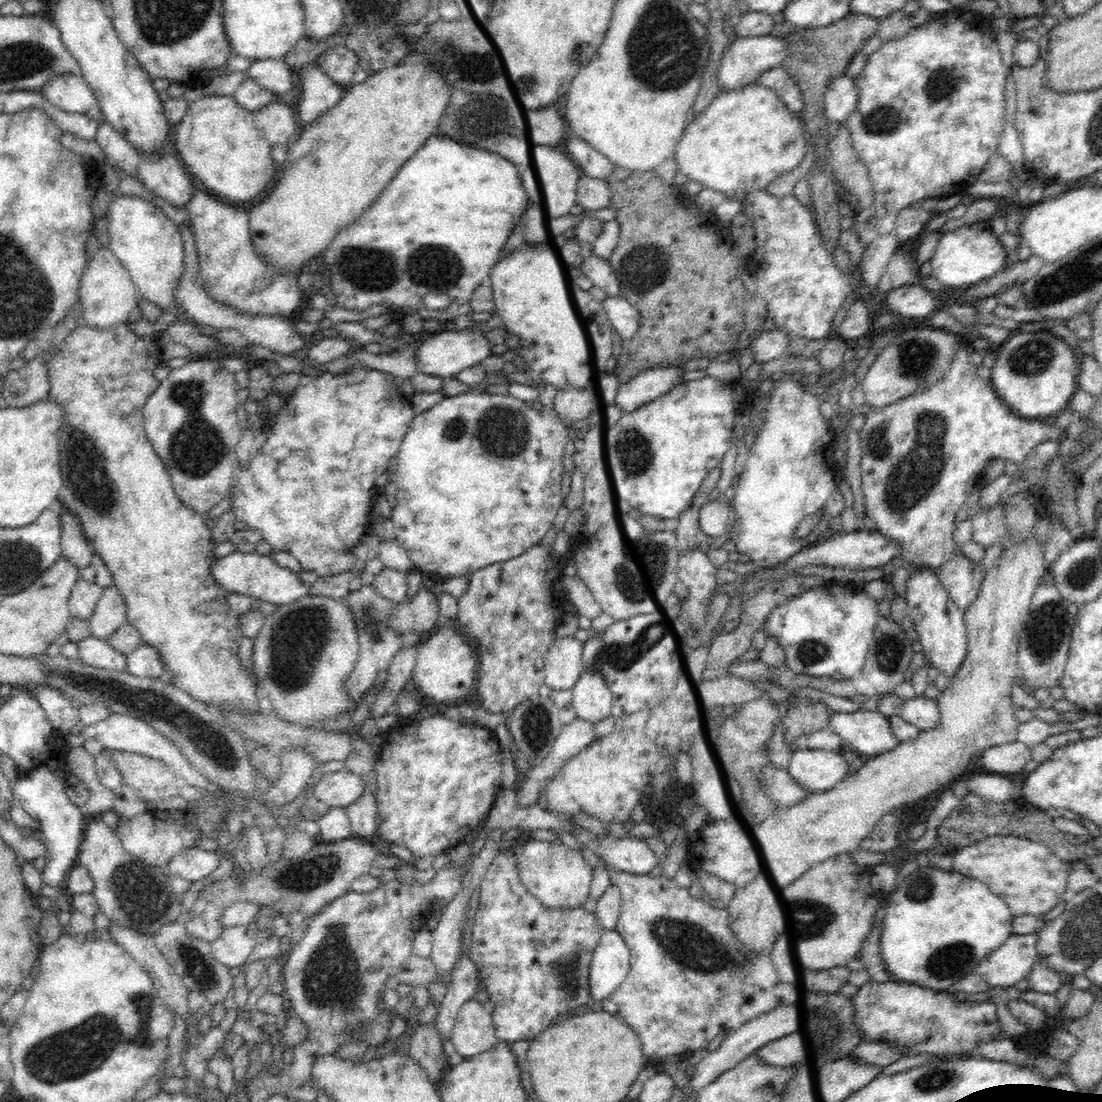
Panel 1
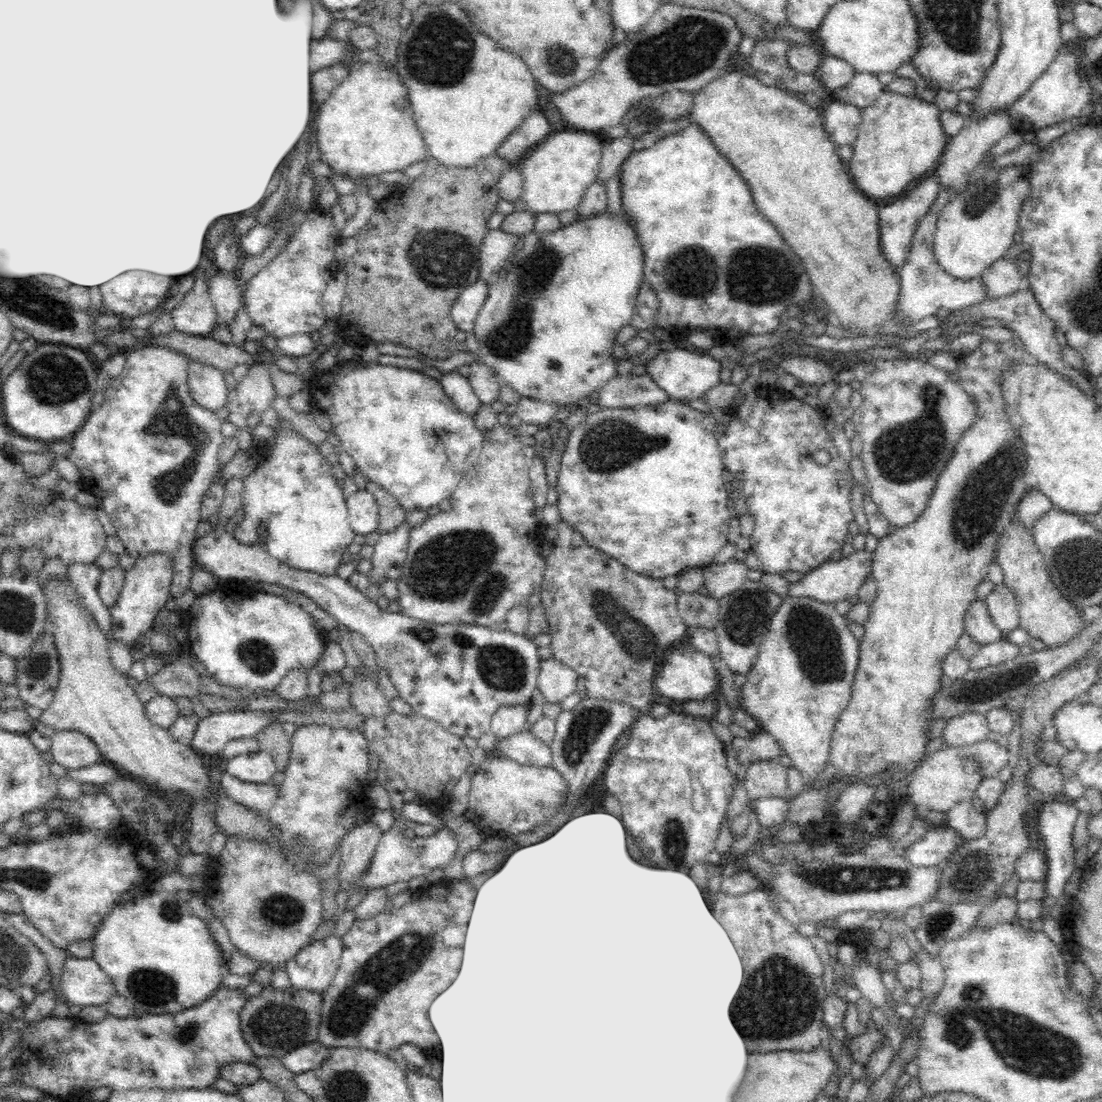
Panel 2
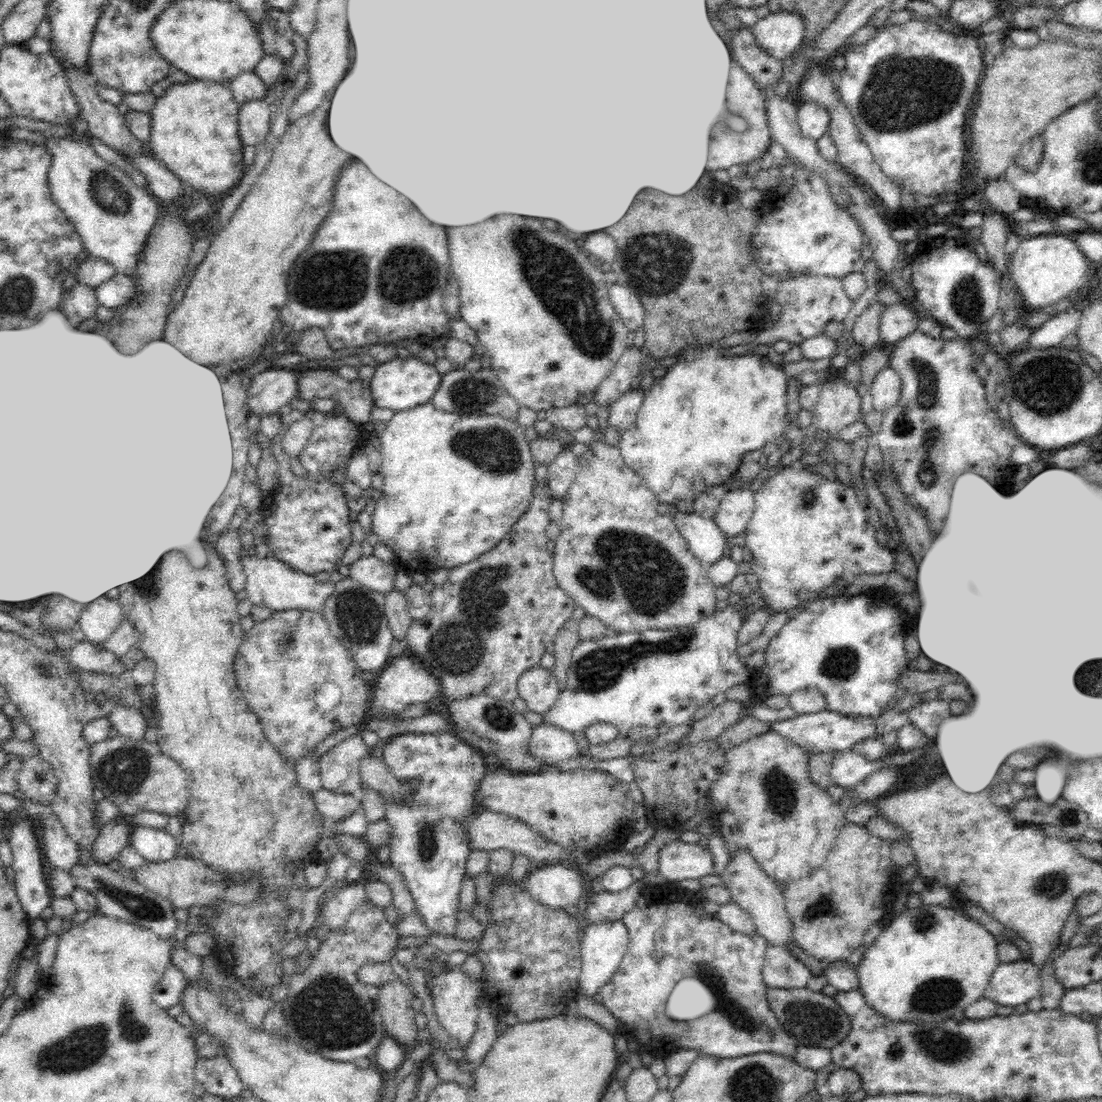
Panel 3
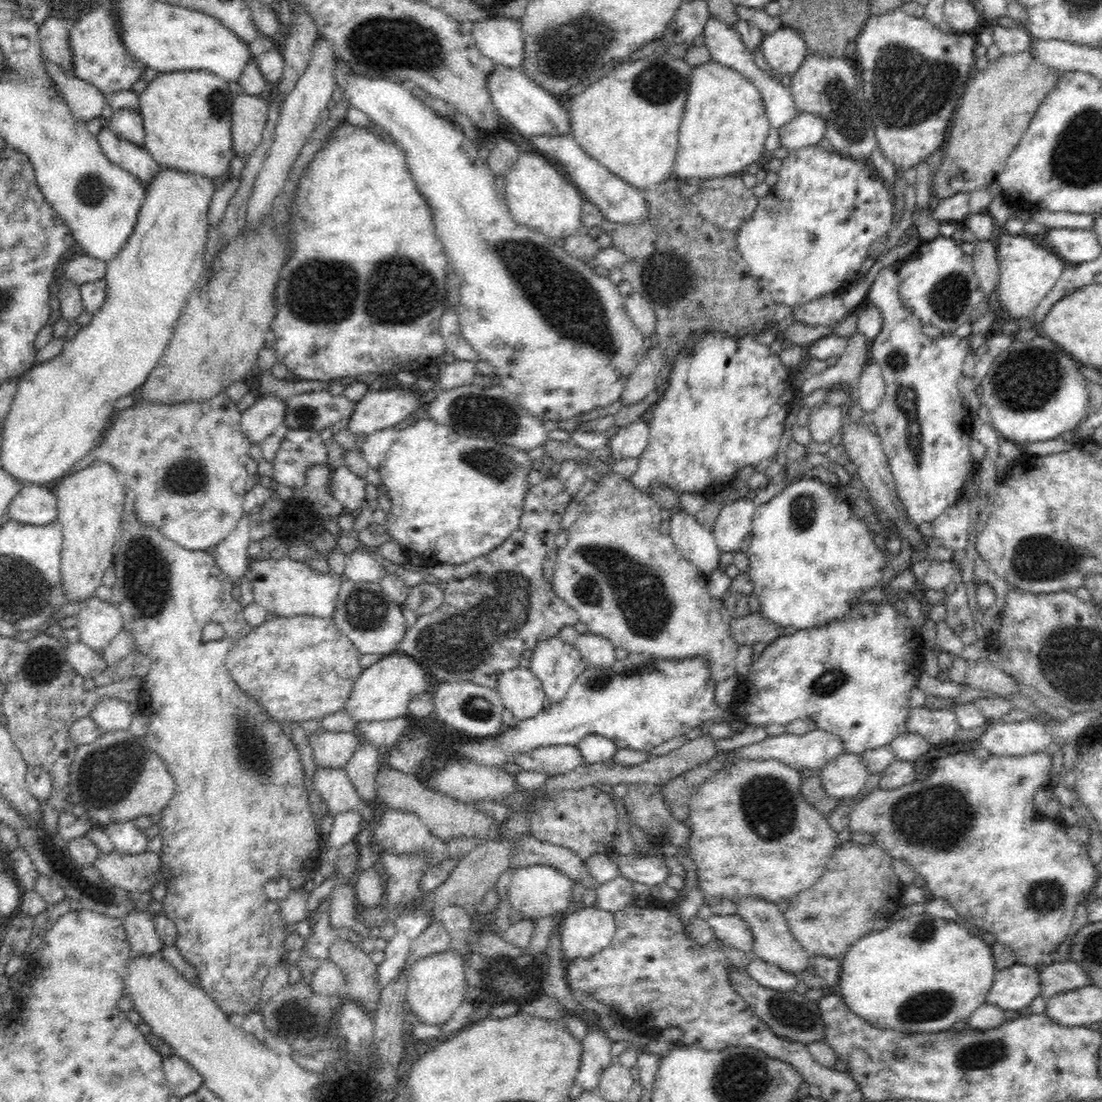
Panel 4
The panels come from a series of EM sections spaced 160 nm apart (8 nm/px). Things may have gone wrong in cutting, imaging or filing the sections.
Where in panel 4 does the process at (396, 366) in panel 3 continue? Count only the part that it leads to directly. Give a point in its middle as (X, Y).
(379, 409)

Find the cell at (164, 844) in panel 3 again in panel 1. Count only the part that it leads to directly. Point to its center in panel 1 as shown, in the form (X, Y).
(195, 864)

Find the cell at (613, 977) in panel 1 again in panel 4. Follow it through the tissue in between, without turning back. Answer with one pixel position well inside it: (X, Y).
(586, 932)

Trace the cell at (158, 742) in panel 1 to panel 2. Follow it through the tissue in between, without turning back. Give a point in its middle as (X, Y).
(966, 729)

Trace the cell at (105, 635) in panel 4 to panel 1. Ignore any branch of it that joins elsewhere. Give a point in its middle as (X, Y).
(85, 595)

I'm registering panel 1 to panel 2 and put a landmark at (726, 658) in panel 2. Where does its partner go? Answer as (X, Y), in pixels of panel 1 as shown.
(394, 664)

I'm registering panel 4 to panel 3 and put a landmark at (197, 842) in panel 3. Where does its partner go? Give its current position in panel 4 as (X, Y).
(181, 838)

